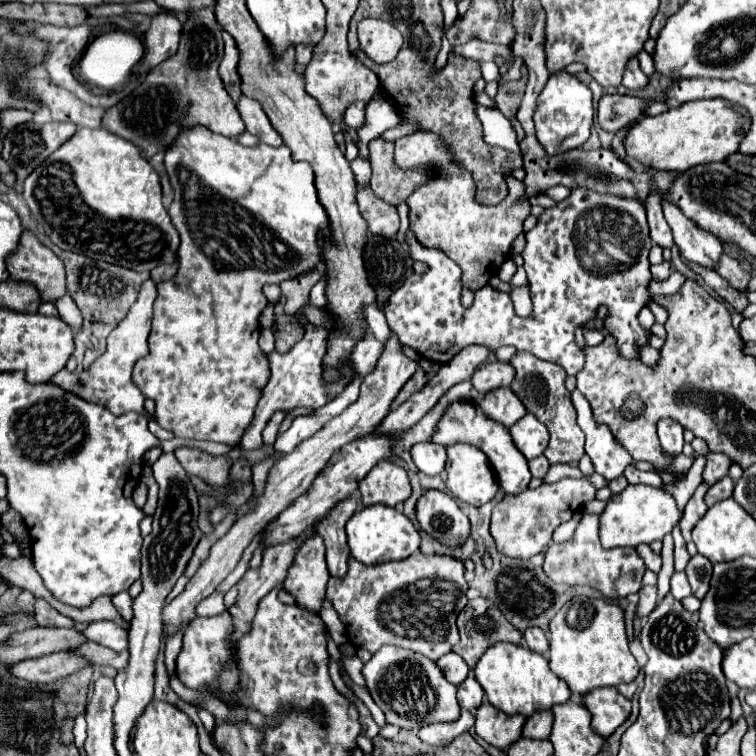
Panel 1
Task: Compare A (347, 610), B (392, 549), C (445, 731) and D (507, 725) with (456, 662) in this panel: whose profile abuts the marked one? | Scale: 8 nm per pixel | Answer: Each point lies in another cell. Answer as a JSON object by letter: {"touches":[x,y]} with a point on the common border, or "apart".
{"A":{"touches":[443,655]},"B":"apart","C":"apart","D":"apart"}

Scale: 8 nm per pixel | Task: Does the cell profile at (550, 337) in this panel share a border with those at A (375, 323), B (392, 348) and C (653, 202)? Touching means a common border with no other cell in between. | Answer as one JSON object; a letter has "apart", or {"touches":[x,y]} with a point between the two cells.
{"A":{"touches":[386,320]},"B":{"touches":[397,338]},"C":{"touches":[647,224]}}

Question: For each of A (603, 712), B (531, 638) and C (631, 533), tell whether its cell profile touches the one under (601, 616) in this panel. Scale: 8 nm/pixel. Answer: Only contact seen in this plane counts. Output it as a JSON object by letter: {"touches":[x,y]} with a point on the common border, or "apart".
{"A":{"touches":[599,687]},"B":{"touches":[548,644]},"C":"apart"}

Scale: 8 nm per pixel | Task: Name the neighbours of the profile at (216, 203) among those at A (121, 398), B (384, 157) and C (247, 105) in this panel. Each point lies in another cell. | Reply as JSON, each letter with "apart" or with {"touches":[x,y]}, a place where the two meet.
{"A":{"touches":[147,345]},"B":"apart","C":{"touches":[270,145]}}

